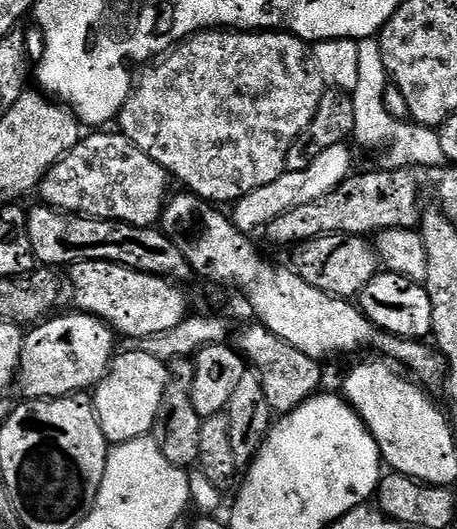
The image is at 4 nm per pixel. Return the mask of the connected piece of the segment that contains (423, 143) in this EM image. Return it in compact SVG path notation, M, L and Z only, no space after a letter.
M367 38L360 41L358 51L360 52L360 78L352 93L354 99L352 138L354 142L356 140L363 147L383 147L391 143L386 147L384 161L381 162L384 169L413 169L420 166L423 161L439 161L441 141L436 128L419 125L412 121L397 120L385 111L384 93L387 90L389 78L378 40Z

